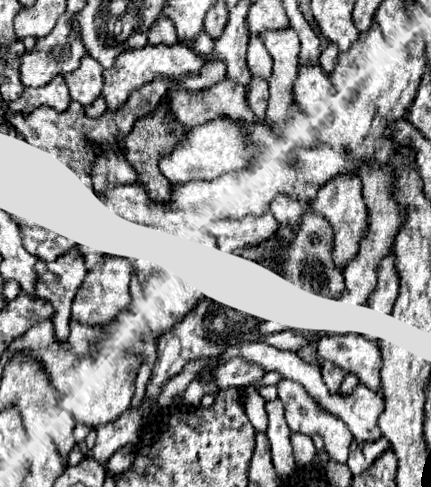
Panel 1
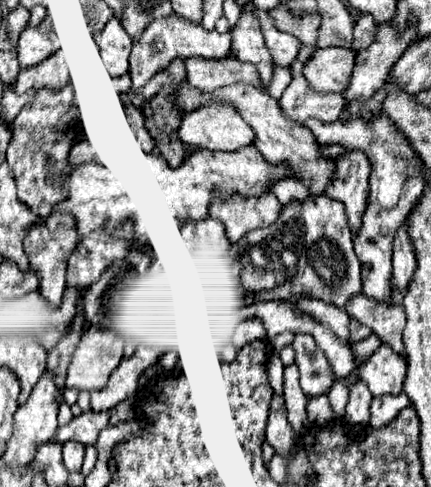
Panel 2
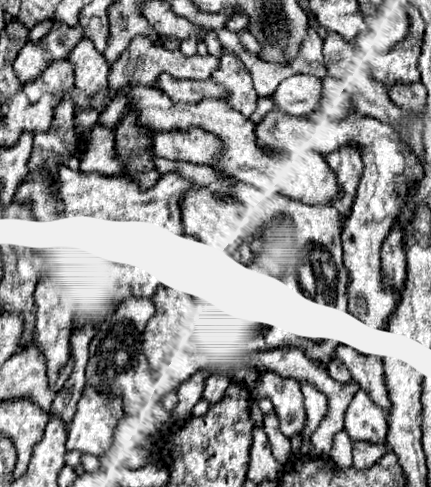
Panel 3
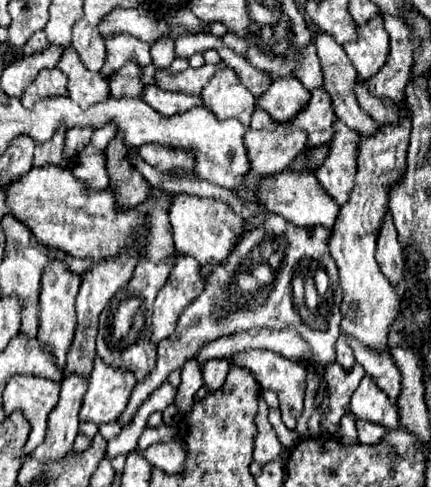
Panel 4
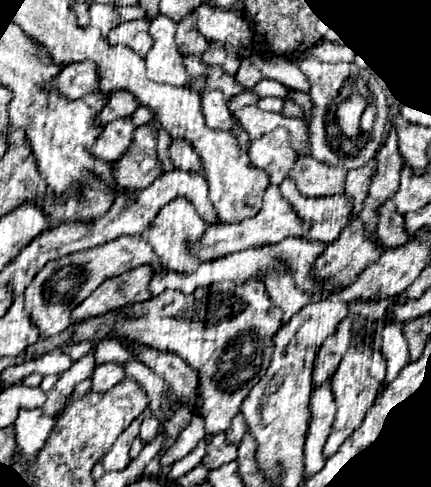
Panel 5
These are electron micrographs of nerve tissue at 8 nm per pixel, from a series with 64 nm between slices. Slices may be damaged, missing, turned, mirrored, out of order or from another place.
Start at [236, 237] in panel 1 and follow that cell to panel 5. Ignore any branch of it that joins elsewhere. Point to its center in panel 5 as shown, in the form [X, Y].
[175, 228]

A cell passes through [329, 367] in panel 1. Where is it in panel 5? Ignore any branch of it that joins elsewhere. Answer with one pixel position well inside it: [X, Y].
[237, 431]

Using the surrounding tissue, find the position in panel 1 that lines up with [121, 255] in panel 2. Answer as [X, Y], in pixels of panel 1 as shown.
[118, 302]

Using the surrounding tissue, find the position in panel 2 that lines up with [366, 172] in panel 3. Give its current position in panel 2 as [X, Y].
[375, 167]

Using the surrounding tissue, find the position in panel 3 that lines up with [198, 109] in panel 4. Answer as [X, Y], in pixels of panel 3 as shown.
[202, 98]

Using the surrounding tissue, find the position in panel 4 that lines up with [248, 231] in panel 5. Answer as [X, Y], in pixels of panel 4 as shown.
[247, 179]

